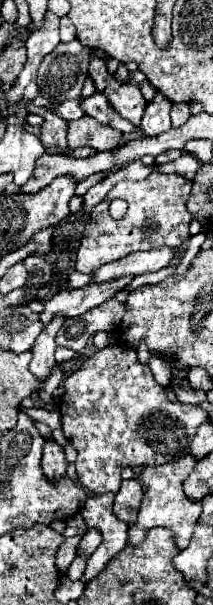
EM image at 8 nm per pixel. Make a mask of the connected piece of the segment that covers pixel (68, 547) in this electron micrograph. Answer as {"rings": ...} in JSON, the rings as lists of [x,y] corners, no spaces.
{"rings":[[[79,536],[77,538],[65,538],[57,556],[55,556],[55,566],[59,570],[59,574],[63,576],[63,572],[67,572],[67,568],[71,566],[73,558],[75,558],[75,552],[77,552],[77,544],[79,544]]]}

